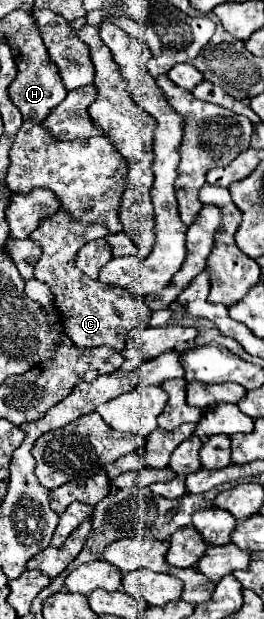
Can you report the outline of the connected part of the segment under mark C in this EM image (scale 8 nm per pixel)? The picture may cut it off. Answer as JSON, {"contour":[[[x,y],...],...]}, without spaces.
{"contour":[[[57,211],[51,219],[41,223],[37,231],[33,231],[31,239],[37,241],[43,249],[39,263],[35,265],[35,279],[47,283],[55,295],[55,305],[63,321],[65,333],[77,343],[77,347],[99,347],[109,345],[117,351],[125,347],[125,335],[139,325],[149,325],[151,311],[139,301],[139,297],[131,295],[125,287],[105,285],[101,281],[89,279],[77,271],[73,259],[81,245],[99,238],[105,238],[109,231],[103,225],[81,223],[73,219],[67,211]]]}

